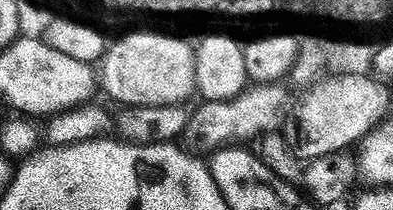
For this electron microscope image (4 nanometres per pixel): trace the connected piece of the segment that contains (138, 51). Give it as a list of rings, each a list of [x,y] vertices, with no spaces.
[[[140,31],[120,36],[101,61],[101,89],[122,107],[169,107],[183,105],[196,96],[195,49],[179,37]]]

